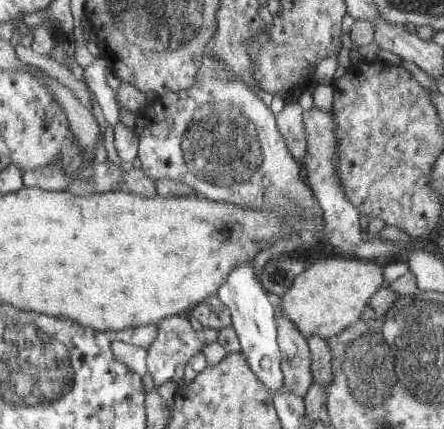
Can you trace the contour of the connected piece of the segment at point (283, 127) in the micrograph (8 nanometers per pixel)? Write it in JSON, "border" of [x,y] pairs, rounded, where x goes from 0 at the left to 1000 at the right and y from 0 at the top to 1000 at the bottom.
{"border":[[[671,238],[642,245],[637,256],[622,266],[628,308],[637,315],[653,357],[676,382],[691,359],[691,319],[680,275],[682,256]]]}

